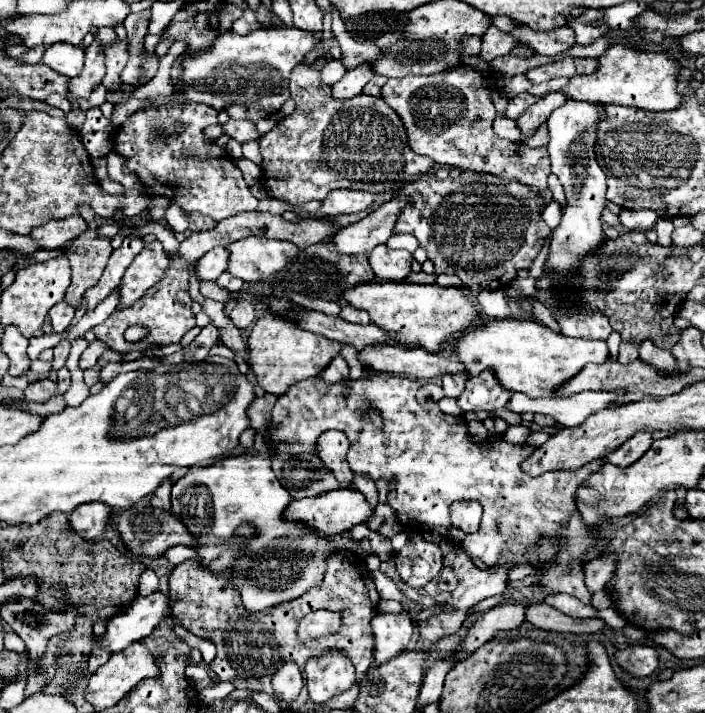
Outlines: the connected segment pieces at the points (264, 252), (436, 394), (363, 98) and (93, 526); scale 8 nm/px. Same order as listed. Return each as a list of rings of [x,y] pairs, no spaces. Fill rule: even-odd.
[[[246,237],[242,241],[226,245],[226,249],[228,249],[226,271],[246,283],[264,281],[276,275],[300,251],[294,243],[264,237]]]
[[[428,383],[428,385],[420,387],[420,391],[418,391],[418,401],[420,401],[420,403],[424,403],[426,399],[434,399],[434,401],[440,401],[440,399],[444,397],[445,394],[442,387],[439,385],[434,385],[434,383]]]
[[[324,59],[310,67],[304,63],[294,67],[290,93],[296,101],[296,109],[260,139],[260,185],[268,189],[270,197],[298,205],[322,201],[334,189],[358,189],[386,195],[394,193],[398,185],[408,179],[430,173],[434,161],[412,153],[406,143],[404,123],[384,99],[368,95],[358,95],[348,101],[334,99],[330,87],[320,85],[322,65]]]
[[[84,503],[78,505],[72,515],[68,517],[68,531],[80,535],[82,539],[96,539],[102,535],[104,527],[108,525],[112,507],[104,503]]]

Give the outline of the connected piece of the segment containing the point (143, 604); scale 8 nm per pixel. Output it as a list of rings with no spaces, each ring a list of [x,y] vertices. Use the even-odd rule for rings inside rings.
[[[154,591],[148,597],[138,595],[136,601],[132,601],[132,605],[124,613],[118,613],[112,619],[108,619],[104,637],[94,637],[94,641],[110,653],[124,651],[130,643],[146,639],[154,631],[158,621],[162,617],[168,617],[168,613],[168,595],[162,595],[158,591]]]

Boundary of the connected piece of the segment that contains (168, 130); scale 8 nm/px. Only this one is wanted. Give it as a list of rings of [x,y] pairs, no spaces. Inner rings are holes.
[[[176,95],[148,97],[148,101],[152,103],[148,109],[140,109],[140,111],[132,113],[128,117],[128,121],[124,125],[120,125],[120,129],[114,131],[114,147],[112,147],[114,153],[118,153],[120,157],[126,159],[124,171],[134,173],[140,179],[140,183],[146,187],[144,193],[148,197],[166,197],[166,199],[170,199],[170,203],[178,205],[186,213],[198,211],[216,221],[232,217],[234,213],[240,213],[240,211],[254,211],[258,205],[258,199],[250,192],[240,169],[228,157],[226,149],[218,147],[212,139],[204,137],[204,129],[208,125],[216,125],[218,111],[208,105],[202,105],[202,103],[180,101]],[[176,125],[182,125],[184,129],[178,133],[174,129]]]

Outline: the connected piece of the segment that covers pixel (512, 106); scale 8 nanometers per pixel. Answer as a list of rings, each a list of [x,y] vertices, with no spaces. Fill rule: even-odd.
[[[520,93],[518,97],[514,97],[514,99],[508,101],[508,107],[506,107],[504,115],[506,115],[508,119],[518,119],[518,117],[528,109],[528,105],[534,103],[534,101],[536,101],[536,99],[534,99],[532,95],[528,95],[528,93]]]

